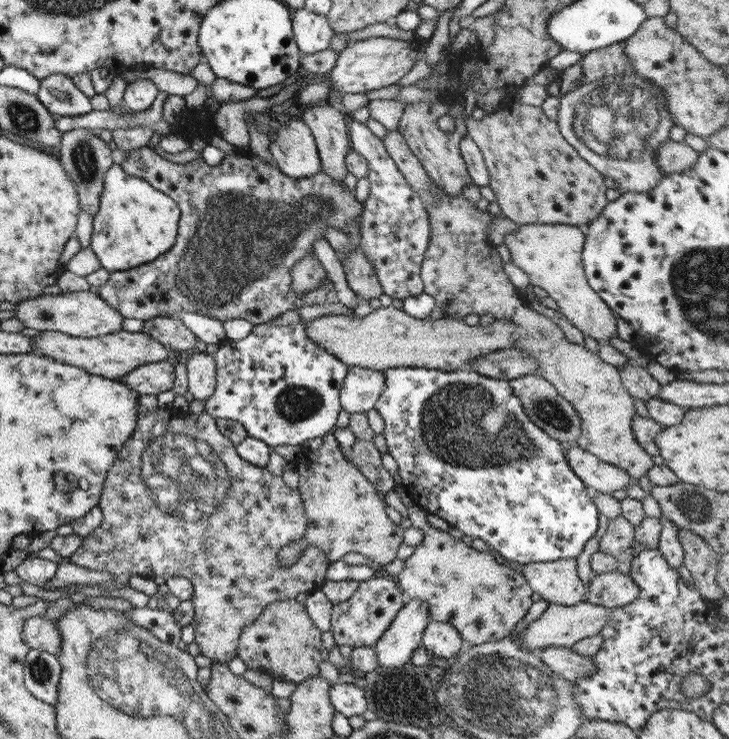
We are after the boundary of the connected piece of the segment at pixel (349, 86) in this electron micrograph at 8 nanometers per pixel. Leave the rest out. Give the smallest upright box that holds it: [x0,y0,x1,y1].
[330,38,421,93]

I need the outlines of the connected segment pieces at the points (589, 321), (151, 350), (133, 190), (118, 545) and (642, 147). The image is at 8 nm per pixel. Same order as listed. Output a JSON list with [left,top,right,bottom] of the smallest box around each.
[[504,224,617,342],[31,330,175,379],[89,164,181,272],[69,404,329,664],[557,69,675,192]]

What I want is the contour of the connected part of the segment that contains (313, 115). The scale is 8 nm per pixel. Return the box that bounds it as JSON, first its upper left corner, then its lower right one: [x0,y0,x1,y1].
[302,104,351,184]

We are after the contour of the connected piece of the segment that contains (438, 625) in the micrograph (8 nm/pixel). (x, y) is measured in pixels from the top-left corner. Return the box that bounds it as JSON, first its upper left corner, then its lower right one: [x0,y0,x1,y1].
[420,621,466,660]

